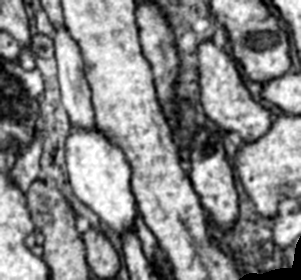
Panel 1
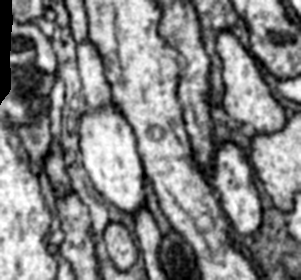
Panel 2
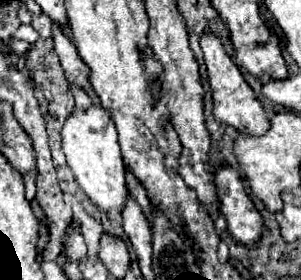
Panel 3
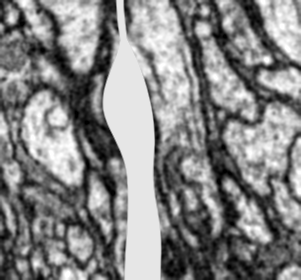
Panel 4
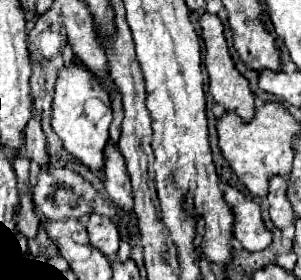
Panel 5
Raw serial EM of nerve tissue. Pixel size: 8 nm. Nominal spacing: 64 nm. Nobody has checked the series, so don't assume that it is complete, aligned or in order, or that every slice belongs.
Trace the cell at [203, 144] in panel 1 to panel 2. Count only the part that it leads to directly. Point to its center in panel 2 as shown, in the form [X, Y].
[231, 175]

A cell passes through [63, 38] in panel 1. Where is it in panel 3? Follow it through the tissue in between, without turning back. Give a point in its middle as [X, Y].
[83, 102]

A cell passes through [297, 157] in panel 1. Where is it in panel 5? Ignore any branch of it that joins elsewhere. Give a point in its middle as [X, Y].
[259, 149]

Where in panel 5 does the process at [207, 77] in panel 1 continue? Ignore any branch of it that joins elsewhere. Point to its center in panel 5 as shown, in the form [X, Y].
[229, 88]

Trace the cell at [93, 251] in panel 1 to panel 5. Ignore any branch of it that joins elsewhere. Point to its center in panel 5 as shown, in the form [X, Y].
[104, 236]

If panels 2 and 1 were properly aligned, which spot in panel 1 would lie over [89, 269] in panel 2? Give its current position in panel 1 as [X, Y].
[72, 271]

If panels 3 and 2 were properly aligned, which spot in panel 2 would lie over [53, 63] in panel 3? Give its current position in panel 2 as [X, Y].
[70, 46]

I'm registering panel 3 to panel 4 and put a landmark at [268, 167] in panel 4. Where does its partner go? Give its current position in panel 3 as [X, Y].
[278, 176]

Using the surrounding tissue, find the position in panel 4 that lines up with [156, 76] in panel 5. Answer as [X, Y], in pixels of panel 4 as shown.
[155, 78]

